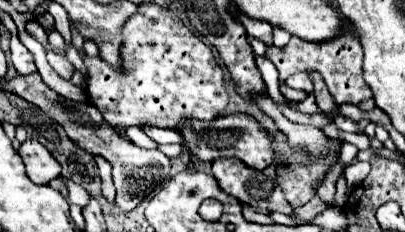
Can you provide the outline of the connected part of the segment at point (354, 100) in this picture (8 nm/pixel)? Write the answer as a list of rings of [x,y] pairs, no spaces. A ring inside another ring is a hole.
[[[352,30],[340,32],[340,36],[334,36],[324,42],[306,42],[298,36],[290,38],[290,44],[278,48],[278,46],[266,46],[266,58],[274,62],[274,66],[280,72],[280,84],[286,82],[288,76],[296,72],[318,72],[326,86],[330,96],[334,98],[336,104],[360,104],[362,100],[372,98],[372,90],[362,78],[362,52],[360,52],[360,42],[356,40],[356,34]]]

